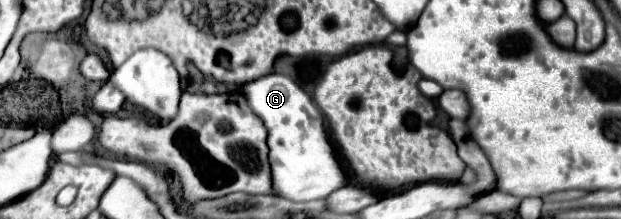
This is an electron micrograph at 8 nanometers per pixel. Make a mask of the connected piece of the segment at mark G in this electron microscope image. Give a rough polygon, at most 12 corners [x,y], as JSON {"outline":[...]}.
{"outline":[[298,82],[242,86],[268,130],[274,194],[322,200],[346,184],[324,118]]}

